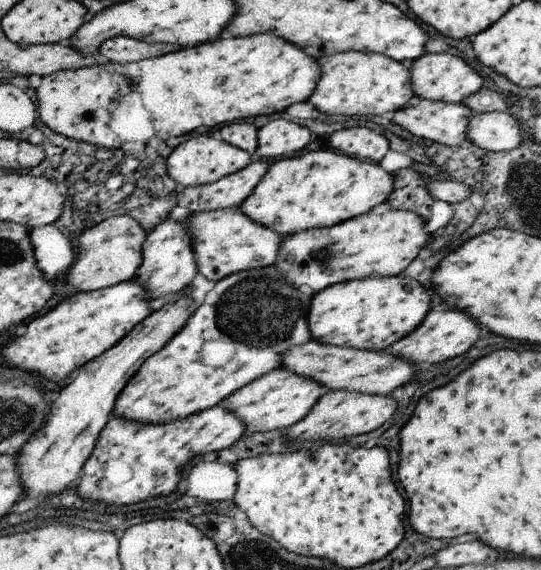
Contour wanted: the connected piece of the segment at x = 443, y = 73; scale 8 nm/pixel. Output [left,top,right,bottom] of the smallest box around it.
[409,52,483,103]

